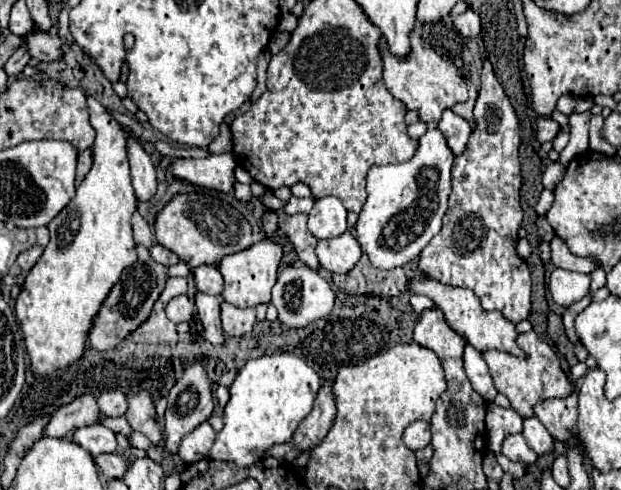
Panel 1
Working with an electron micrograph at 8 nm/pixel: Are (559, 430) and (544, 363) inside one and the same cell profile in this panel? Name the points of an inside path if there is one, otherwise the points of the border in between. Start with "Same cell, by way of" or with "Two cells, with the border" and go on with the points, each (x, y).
Two cells, with the border (535, 417), (534, 410), (536, 404), (542, 403), (547, 399), (565, 399), (565, 397), (575, 392)

